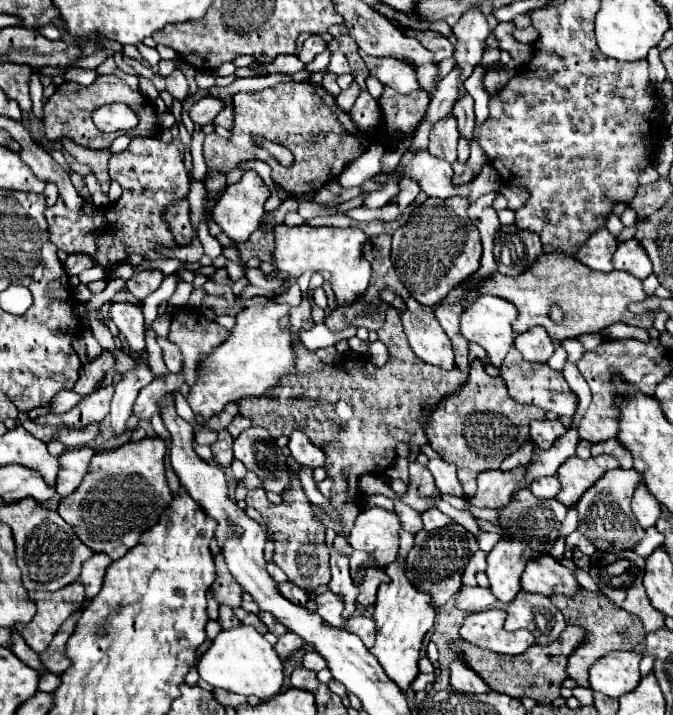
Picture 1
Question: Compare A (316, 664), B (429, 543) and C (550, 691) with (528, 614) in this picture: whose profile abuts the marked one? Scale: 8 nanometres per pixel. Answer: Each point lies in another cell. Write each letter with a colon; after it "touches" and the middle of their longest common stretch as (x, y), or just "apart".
A: apart
B: apart
C: touches (553, 640)

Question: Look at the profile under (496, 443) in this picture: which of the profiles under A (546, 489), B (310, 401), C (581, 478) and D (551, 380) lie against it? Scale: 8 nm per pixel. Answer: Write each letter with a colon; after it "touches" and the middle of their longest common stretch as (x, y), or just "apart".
A: apart
B: touches (438, 403)
C: apart
D: touches (517, 400)

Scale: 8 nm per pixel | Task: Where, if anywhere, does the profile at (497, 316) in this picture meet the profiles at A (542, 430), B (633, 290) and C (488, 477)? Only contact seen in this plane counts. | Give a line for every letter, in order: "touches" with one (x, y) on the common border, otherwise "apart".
A: apart
B: touches (505, 300)
C: apart

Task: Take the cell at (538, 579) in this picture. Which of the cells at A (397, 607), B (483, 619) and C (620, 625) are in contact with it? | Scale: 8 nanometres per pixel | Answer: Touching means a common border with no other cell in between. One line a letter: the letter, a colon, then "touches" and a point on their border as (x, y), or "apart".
A: apart
B: apart
C: touches (565, 595)

